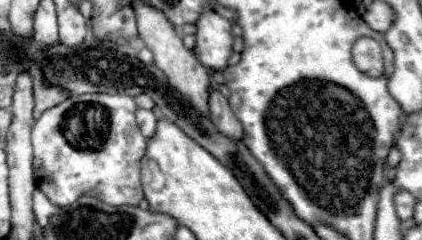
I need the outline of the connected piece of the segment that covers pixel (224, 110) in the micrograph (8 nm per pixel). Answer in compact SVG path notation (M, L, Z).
M213 88L211 90L211 98L209 98L209 106L211 106L211 120L217 126L217 130L223 136L229 136L231 140L243 140L243 126L237 120L237 116L233 114L229 102L225 100L225 96Z

